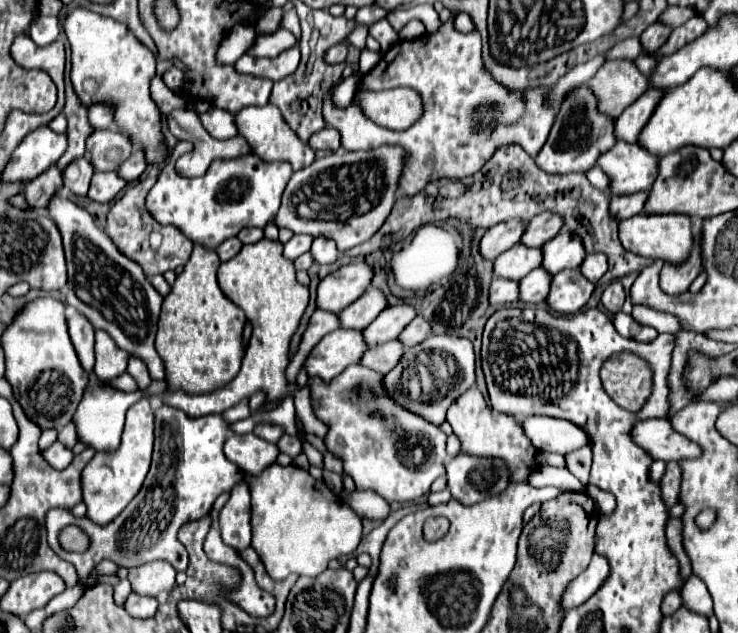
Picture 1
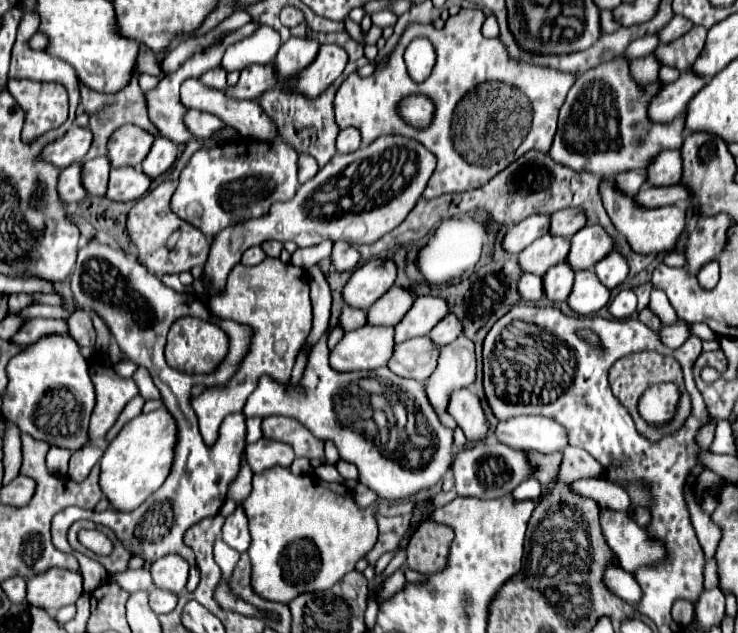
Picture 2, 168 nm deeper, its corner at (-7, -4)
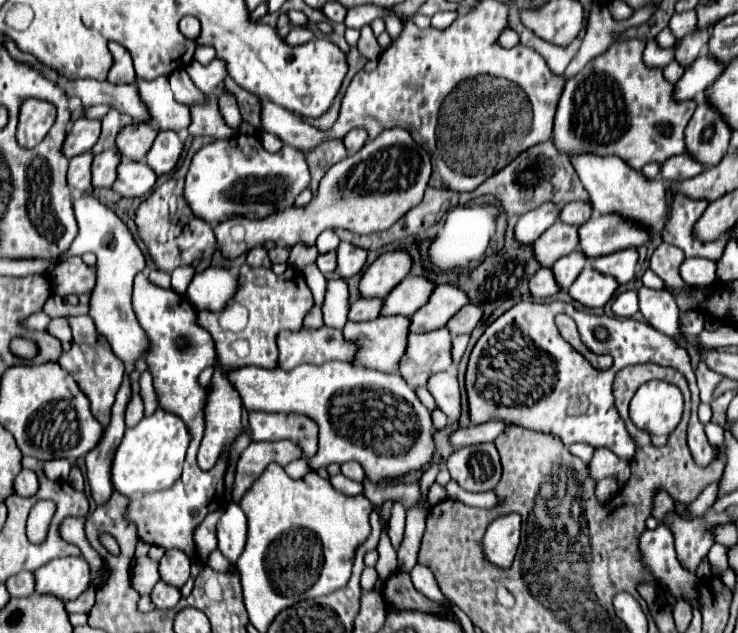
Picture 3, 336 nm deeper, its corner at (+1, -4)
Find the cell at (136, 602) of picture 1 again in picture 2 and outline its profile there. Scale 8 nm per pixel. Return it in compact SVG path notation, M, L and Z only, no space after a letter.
M152 589L150 591L150 607L156 615L170 613L176 607L176 601L178 601L178 597L170 591L164 591L164 589Z

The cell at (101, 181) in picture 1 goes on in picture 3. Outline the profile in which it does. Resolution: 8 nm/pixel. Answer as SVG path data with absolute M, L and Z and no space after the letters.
M124 159L118 167L118 179L112 189L124 197L144 197L154 187L158 175L146 163Z

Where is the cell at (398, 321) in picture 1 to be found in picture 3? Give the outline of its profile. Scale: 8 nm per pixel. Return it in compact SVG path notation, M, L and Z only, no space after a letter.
M438 285L430 297L430 301L420 307L412 315L412 325L410 331L414 333L426 333L432 329L446 327L448 319L460 311L460 307L468 305L470 299L464 295L464 291L456 285Z

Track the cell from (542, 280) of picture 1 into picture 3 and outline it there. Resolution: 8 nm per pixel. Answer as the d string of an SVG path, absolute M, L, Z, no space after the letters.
M574 251L566 257L560 257L554 265L552 265L552 271L556 275L556 281L558 285L568 291L568 287L576 281L576 277L580 275L580 271L584 269L588 257L582 253L582 251Z

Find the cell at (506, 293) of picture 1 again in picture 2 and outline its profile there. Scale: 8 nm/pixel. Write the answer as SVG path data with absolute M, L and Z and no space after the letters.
M524 273L524 275L520 277L518 291L520 291L520 297L522 297L522 301L534 303L534 301L538 301L538 299L544 295L544 293L542 293L542 279L540 279L538 275Z

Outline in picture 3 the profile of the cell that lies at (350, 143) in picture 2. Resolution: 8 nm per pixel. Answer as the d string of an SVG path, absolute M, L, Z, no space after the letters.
M352 129L344 137L344 145L346 145L348 153L356 153L356 151L360 151L360 147L364 147L366 139L368 139L368 131L364 131L364 129Z

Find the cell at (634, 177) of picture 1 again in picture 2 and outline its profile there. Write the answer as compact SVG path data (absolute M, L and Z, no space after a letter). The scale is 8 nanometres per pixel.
M662 151L660 155L656 155L656 159L652 159L652 163L648 163L644 171L646 171L646 181L654 187L676 185L682 175L680 151Z

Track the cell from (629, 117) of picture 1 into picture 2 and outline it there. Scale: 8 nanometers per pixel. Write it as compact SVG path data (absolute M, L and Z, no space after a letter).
M682 73L674 83L668 83L660 89L660 95L648 103L648 117L654 123L670 123L676 115L686 111L688 101L696 91L704 87L704 79L694 73Z

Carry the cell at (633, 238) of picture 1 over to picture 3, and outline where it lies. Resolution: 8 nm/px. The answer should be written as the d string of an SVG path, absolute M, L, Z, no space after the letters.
M570 155L570 161L590 193L590 201L598 213L620 213L648 229L654 229L666 215L666 185L662 179L646 179L642 173L632 171L628 163L616 159L616 155Z

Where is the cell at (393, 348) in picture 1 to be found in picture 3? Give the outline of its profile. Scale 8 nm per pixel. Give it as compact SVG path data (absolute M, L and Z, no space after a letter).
M436 329L428 333L410 333L408 335L408 349L400 363L400 375L408 383L408 387L424 387L428 377L438 371L448 371L452 365L452 335L448 329Z

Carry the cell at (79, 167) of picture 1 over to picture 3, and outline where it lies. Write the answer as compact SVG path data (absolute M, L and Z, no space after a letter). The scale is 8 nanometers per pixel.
M116 149L98 153L92 163L92 185L112 187L112 183L116 181L116 167L120 165L120 161L122 161L122 155Z

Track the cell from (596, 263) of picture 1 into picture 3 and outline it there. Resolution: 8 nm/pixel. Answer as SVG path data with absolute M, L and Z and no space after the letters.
M622 249L616 253L604 255L604 257L590 259L590 265L604 275L616 277L618 283L628 283L636 273L638 251L636 249Z

